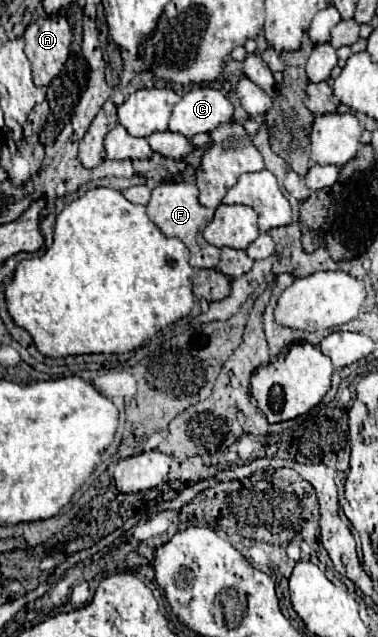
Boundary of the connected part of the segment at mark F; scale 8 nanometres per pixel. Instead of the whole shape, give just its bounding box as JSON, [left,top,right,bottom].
[147,182,219,268]

